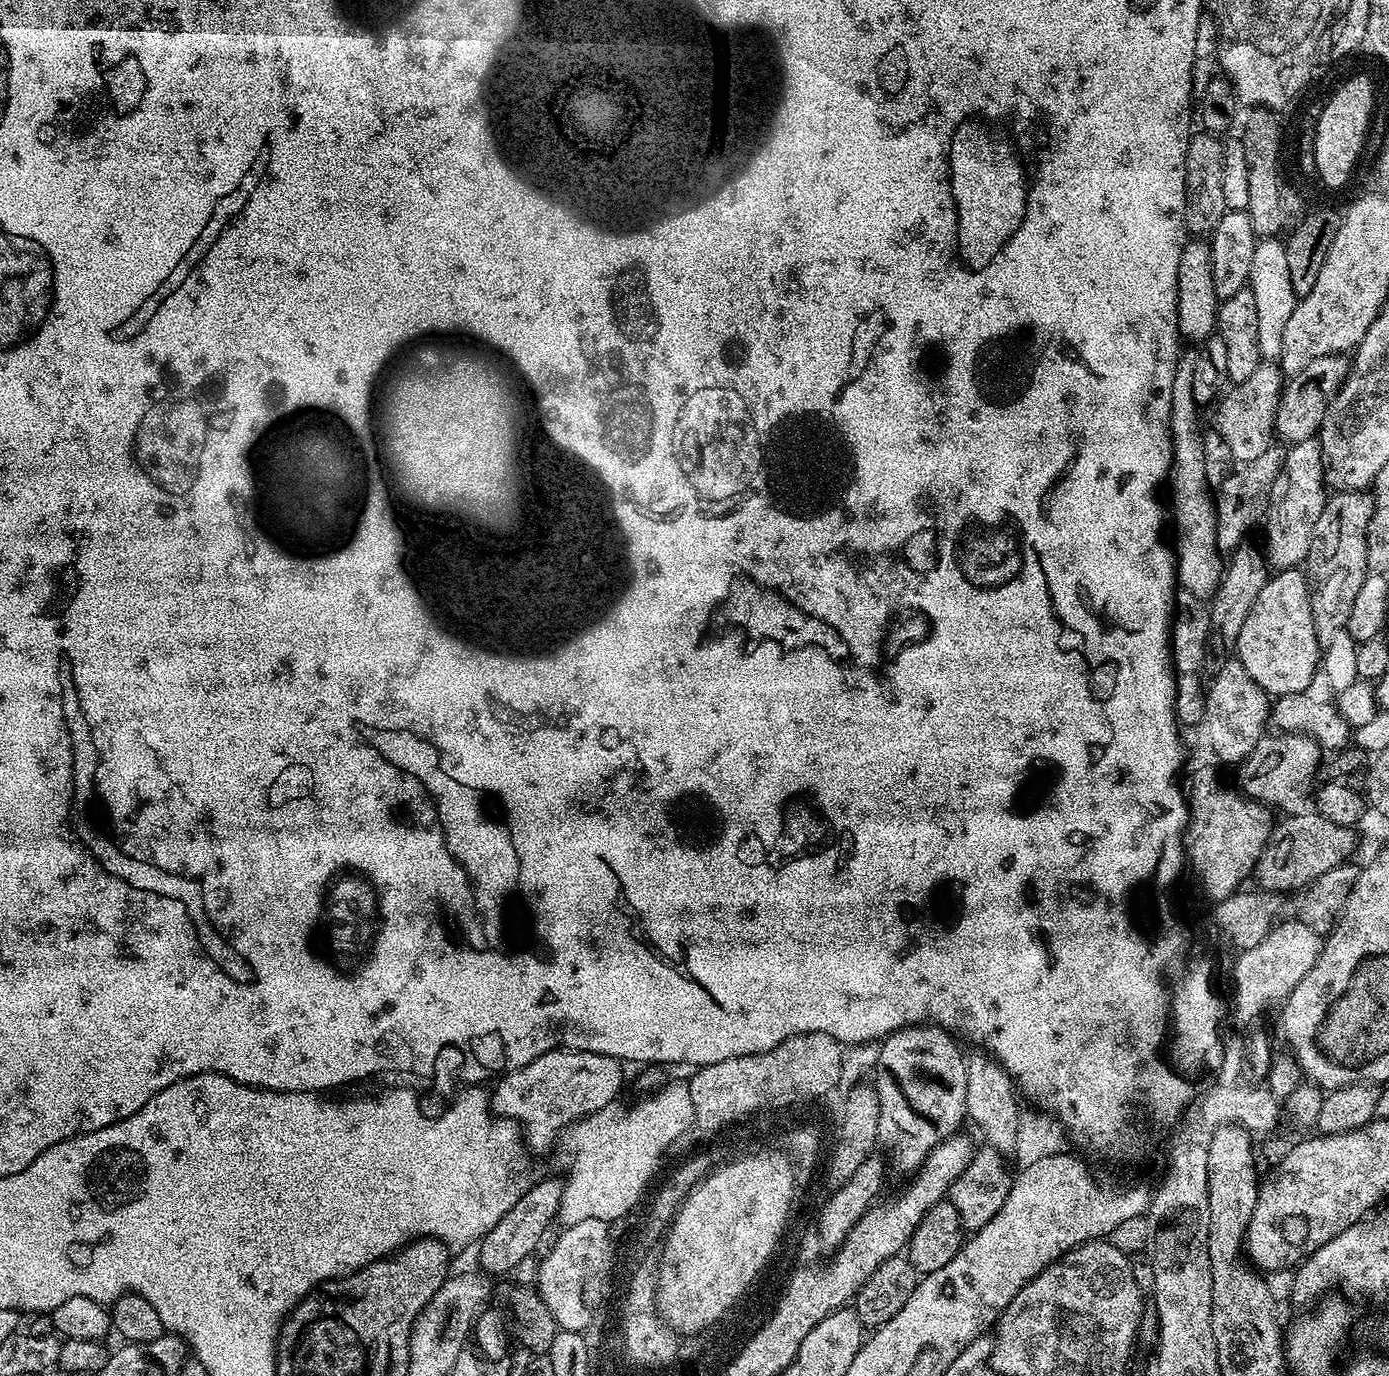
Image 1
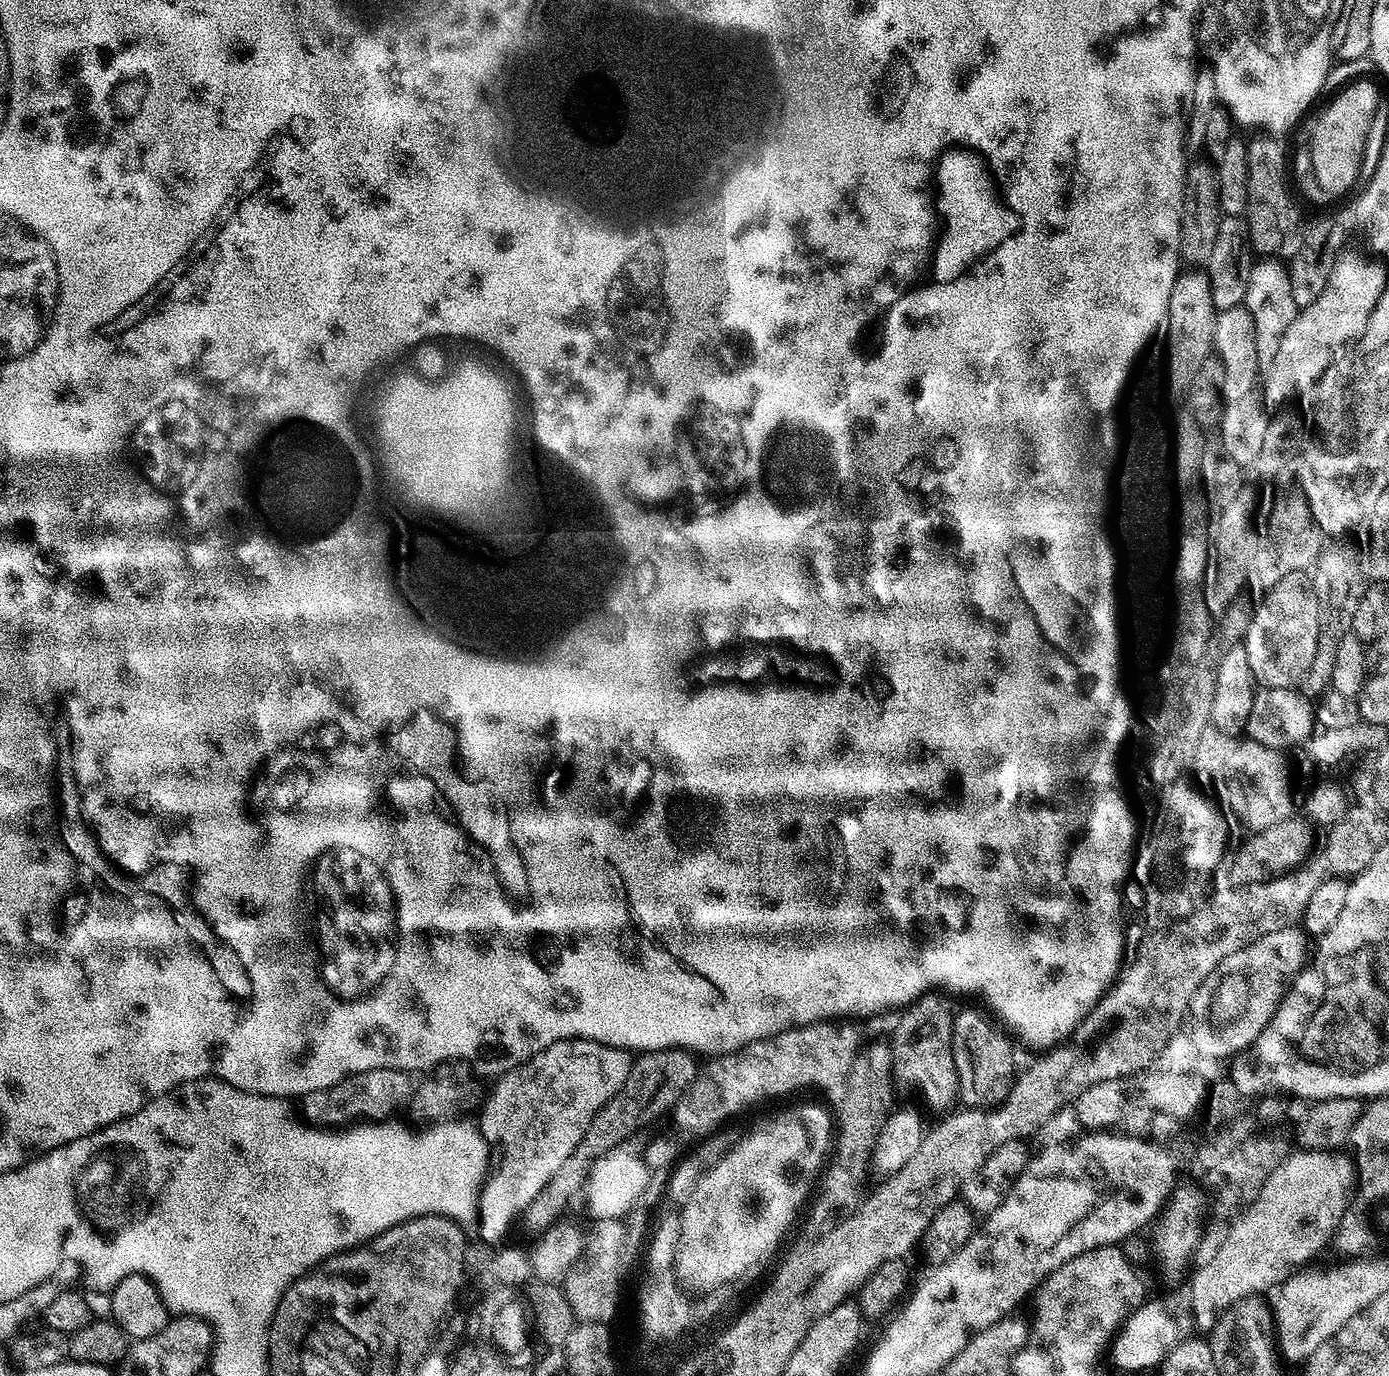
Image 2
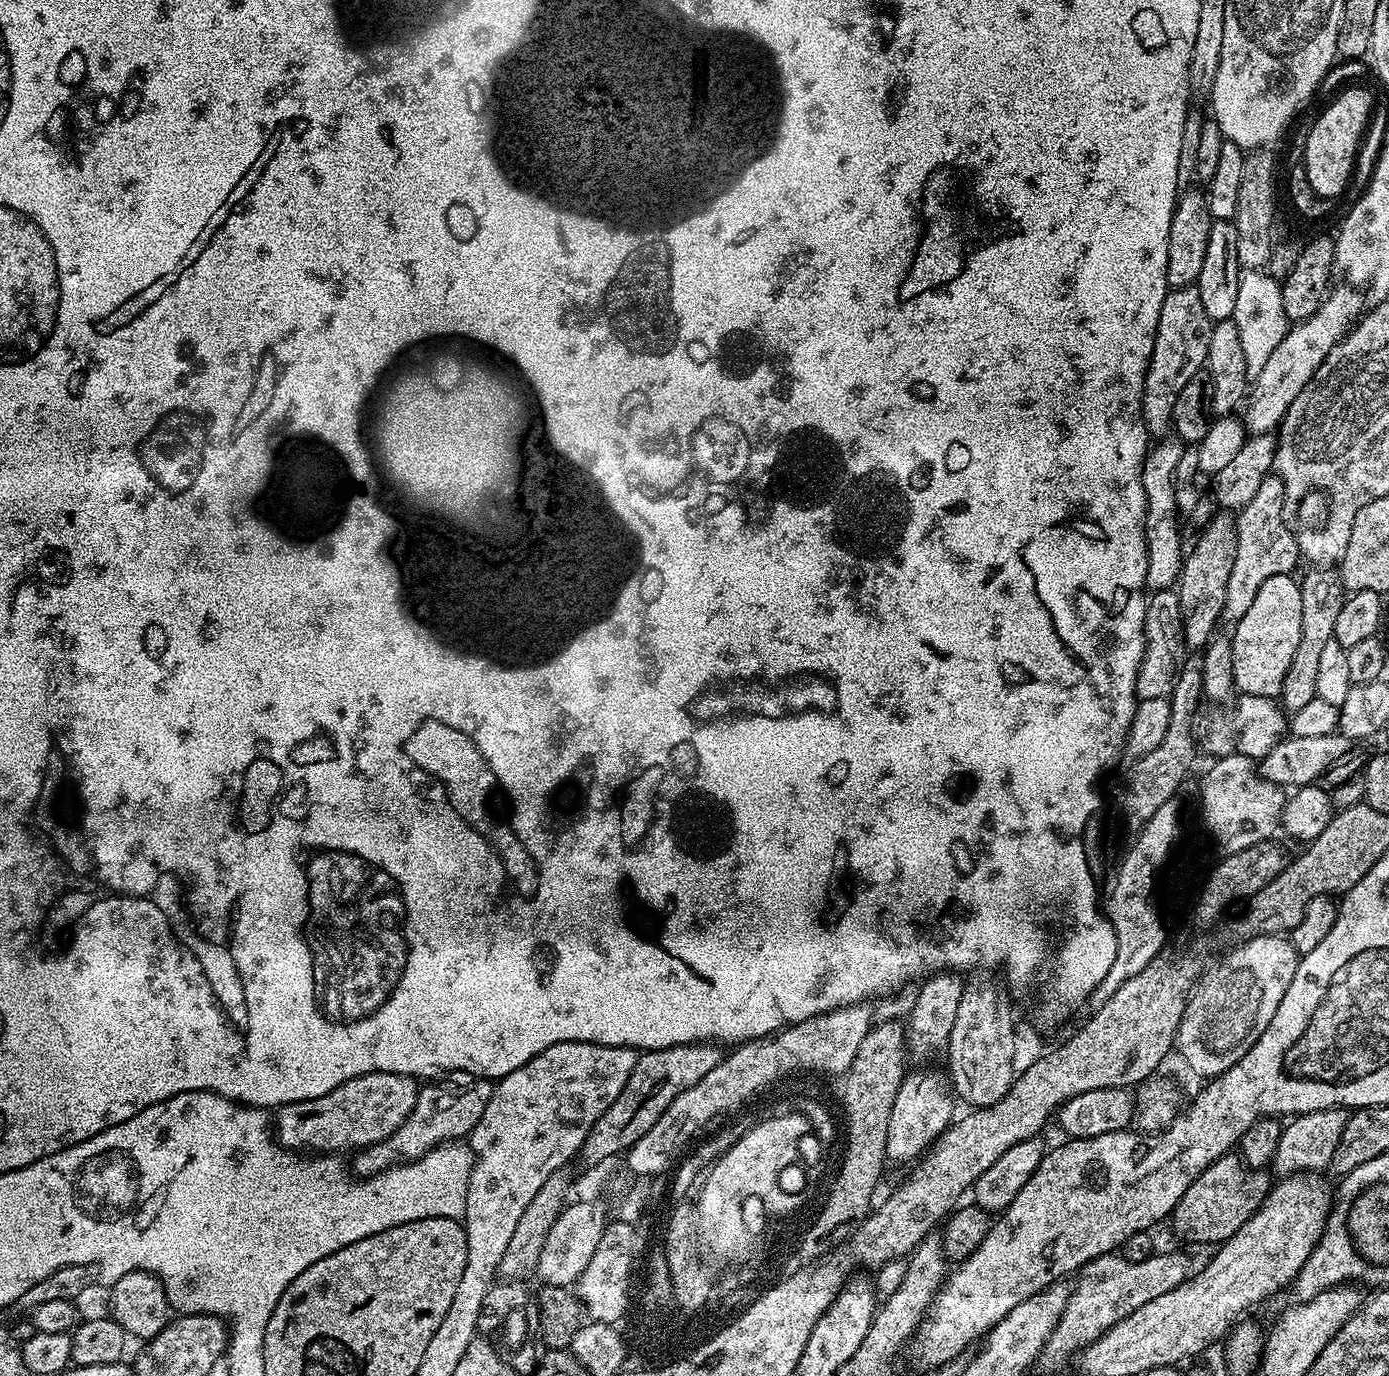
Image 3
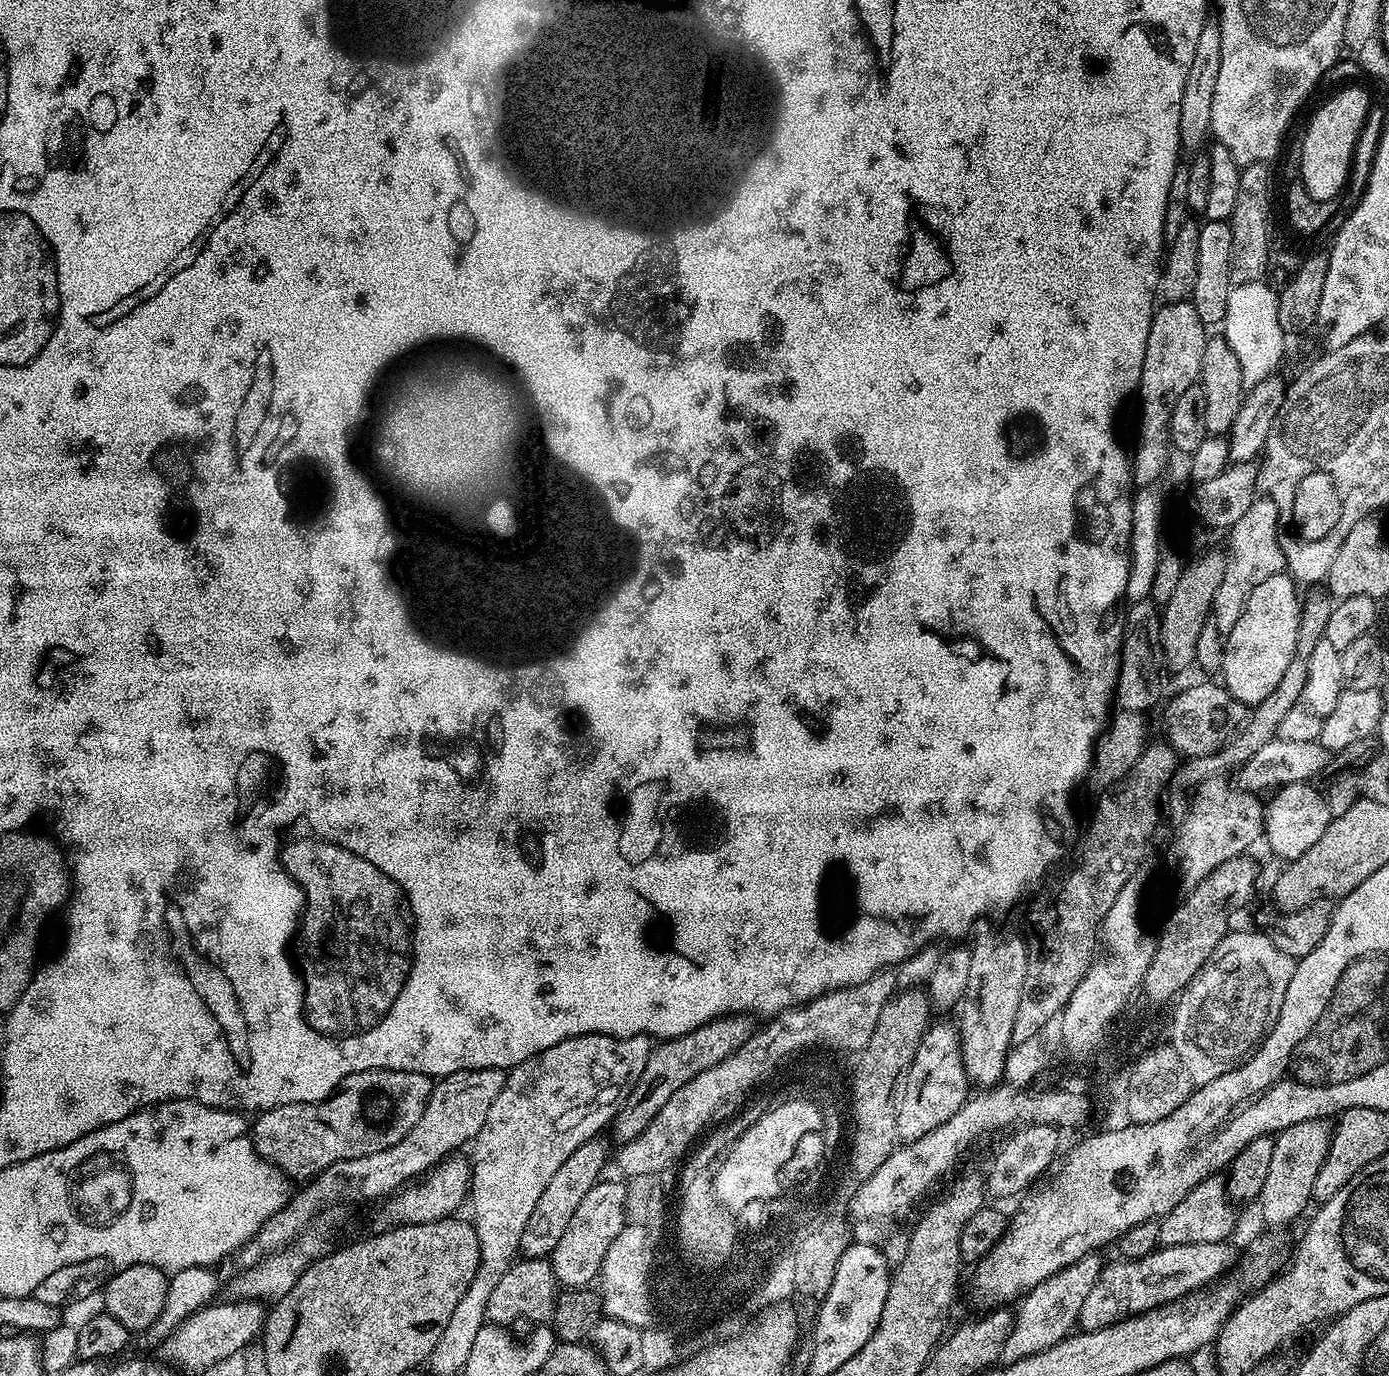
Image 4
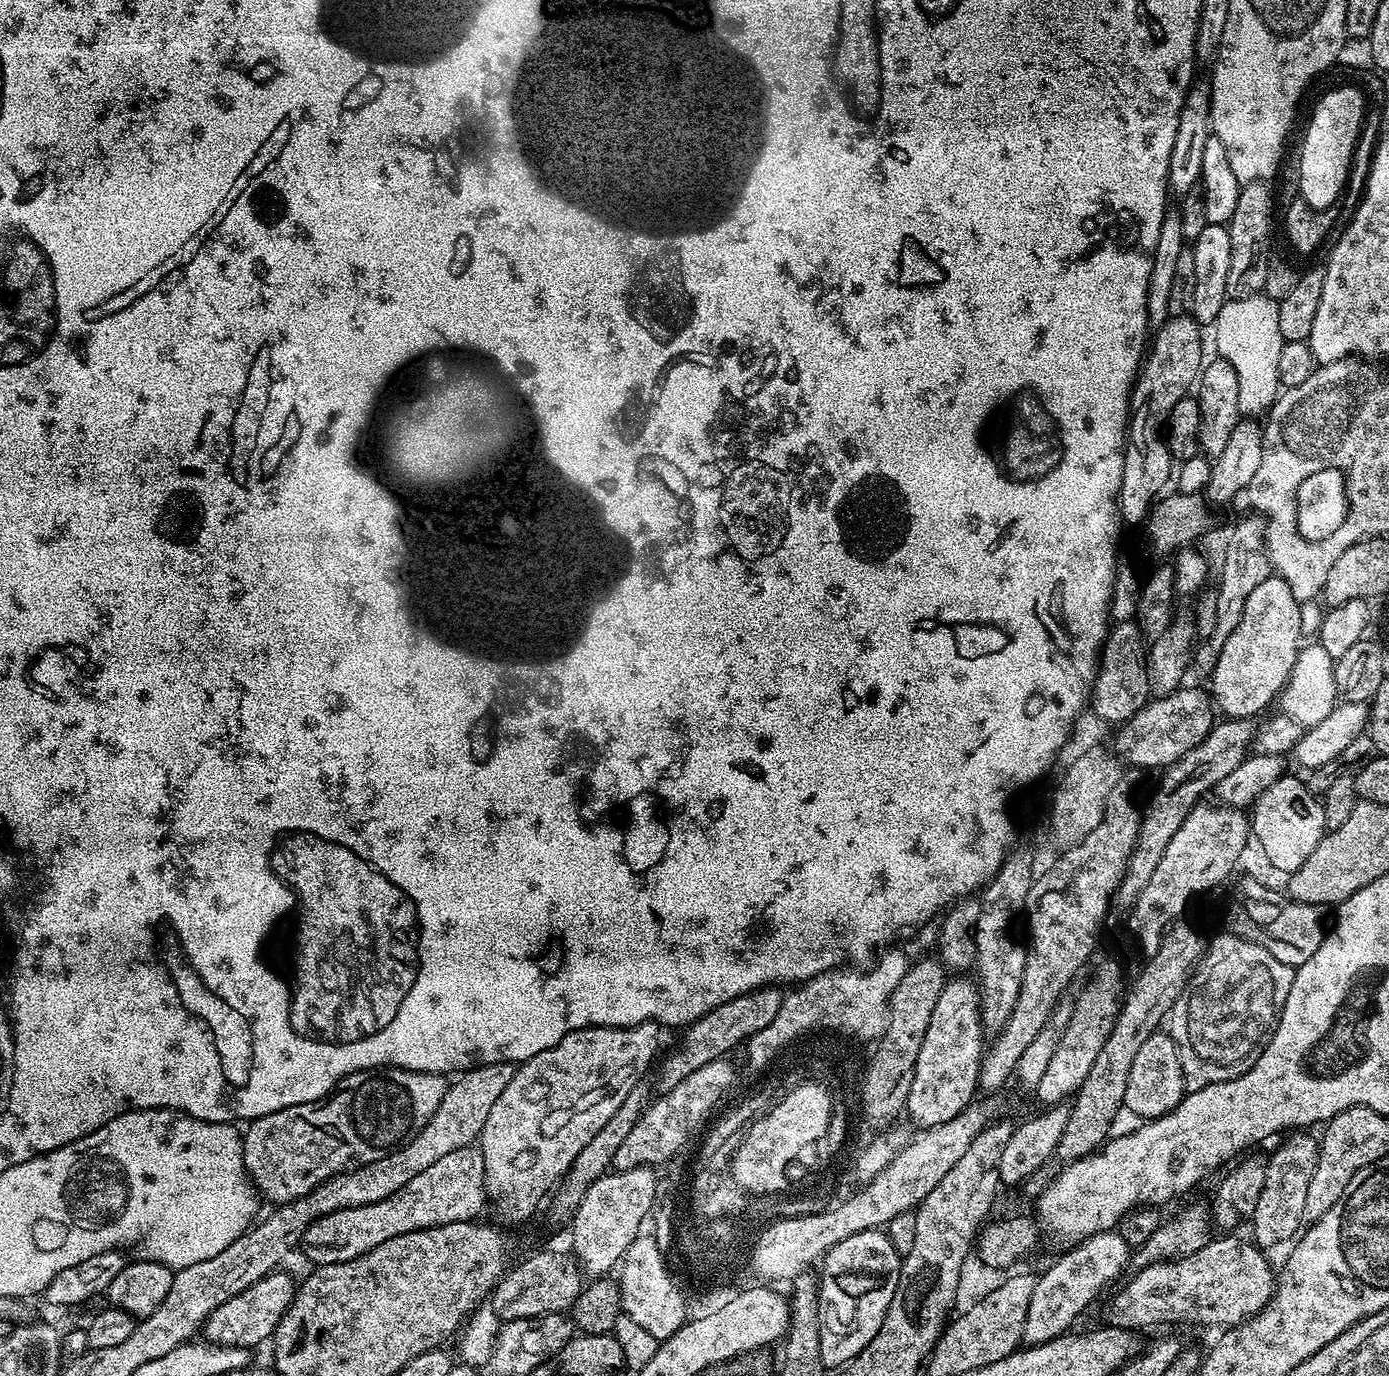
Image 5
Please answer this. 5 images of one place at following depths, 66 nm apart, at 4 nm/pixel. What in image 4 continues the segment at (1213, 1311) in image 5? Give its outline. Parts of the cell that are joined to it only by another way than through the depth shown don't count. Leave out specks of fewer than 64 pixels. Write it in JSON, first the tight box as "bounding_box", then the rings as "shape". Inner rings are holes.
{"bounding_box":[1078,1242,1234,1332],"shape":[[[1223,1242],[1219,1244],[1200,1244],[1200,1245],[1170,1244],[1167,1246],[1161,1246],[1157,1248],[1156,1251],[1151,1252],[1150,1254],[1146,1254],[1146,1258],[1138,1258],[1137,1260],[1120,1260],[1119,1262],[1115,1262],[1116,1264],[1110,1265],[1109,1268],[1108,1265],[1101,1267],[1100,1277],[1094,1282],[1094,1286],[1090,1290],[1090,1294],[1086,1294],[1086,1300],[1080,1310],[1080,1316],[1078,1319],[1079,1327],[1083,1329],[1083,1331],[1093,1332],[1094,1330],[1098,1330],[1099,1328],[1105,1328],[1106,1326],[1115,1324],[1117,1320],[1123,1317],[1135,1316],[1136,1313],[1138,1312],[1147,1312],[1149,1308],[1160,1308],[1163,1304],[1172,1304],[1174,1303],[1175,1300],[1181,1300],[1183,1296],[1207,1289],[1209,1285],[1211,1285],[1213,1282],[1219,1281],[1221,1277],[1223,1277],[1220,1275],[1222,1275],[1223,1272],[1226,1271],[1228,1267],[1231,1266],[1231,1264],[1233,1267],[1234,1256],[1232,1260],[1232,1248],[1230,1245],[1231,1243],[1228,1242]]]}

